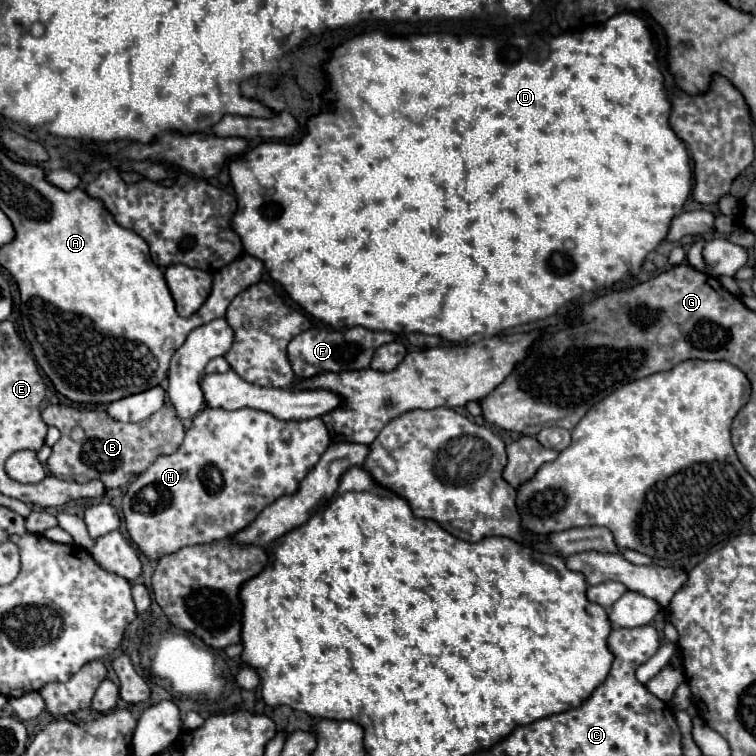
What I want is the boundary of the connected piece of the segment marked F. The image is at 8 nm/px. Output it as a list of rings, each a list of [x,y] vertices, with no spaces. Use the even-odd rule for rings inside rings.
[[[313,326],[307,332],[295,336],[287,346],[287,356],[291,368],[297,378],[311,378],[321,372],[341,372],[341,370],[361,370],[369,368],[373,352],[381,346],[391,342],[395,336],[391,332],[373,332],[361,326],[349,330],[333,330],[329,326]]]

